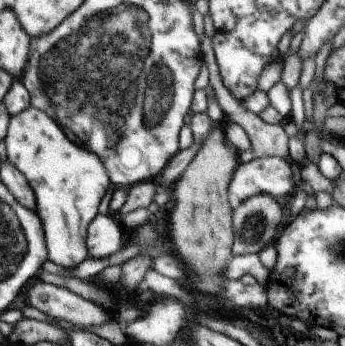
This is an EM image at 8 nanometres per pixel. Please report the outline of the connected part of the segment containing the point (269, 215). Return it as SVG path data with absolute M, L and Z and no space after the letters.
M268 194L252 196L233 210L235 241L233 254L262 252L276 242L276 232L282 226L282 206Z

